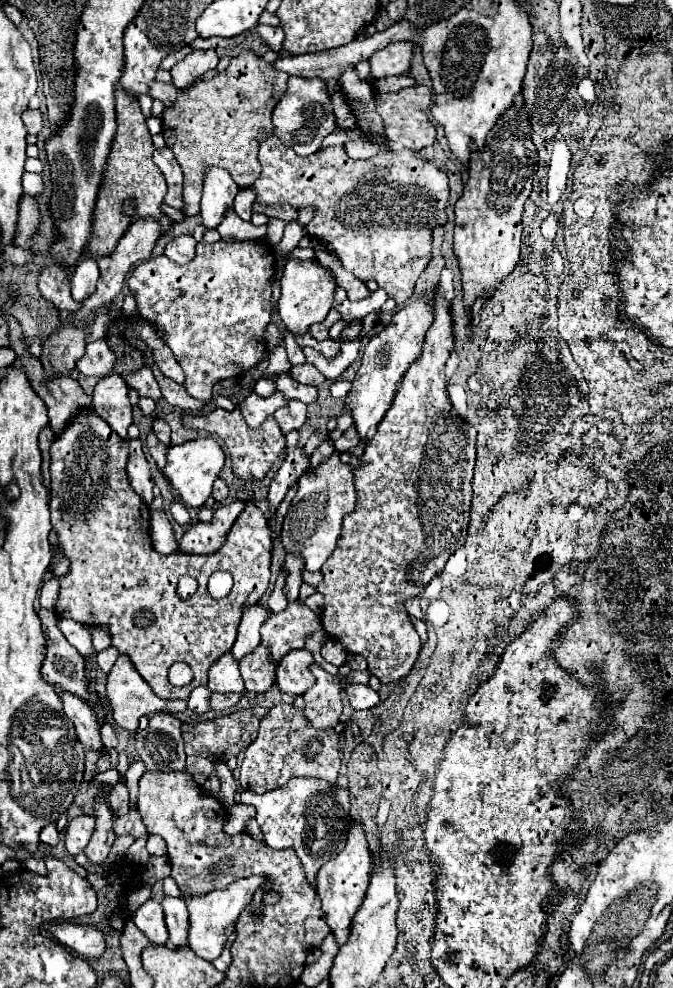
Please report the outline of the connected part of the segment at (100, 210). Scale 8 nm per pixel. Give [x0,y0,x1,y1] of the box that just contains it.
[88,86,172,258]

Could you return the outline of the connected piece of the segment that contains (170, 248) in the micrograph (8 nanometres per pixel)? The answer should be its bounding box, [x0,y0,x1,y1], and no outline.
[164,236,196,264]

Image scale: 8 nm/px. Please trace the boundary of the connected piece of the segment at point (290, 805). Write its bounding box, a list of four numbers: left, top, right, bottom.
[238,778,352,884]

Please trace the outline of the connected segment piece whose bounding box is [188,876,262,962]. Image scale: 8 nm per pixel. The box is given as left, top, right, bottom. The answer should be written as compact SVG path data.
M250 876L242 878L230 884L226 890L214 890L206 896L194 896L188 900L188 912L190 912L190 928L188 928L188 946L204 960L212 962L218 958L224 950L224 946L234 938L234 922L240 916L242 908L252 900L252 894L260 888L262 878Z

